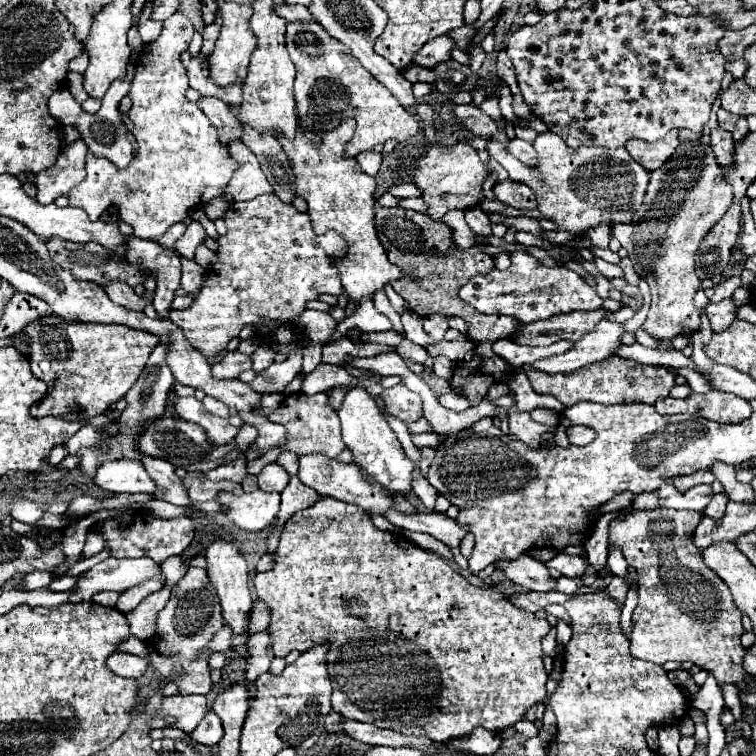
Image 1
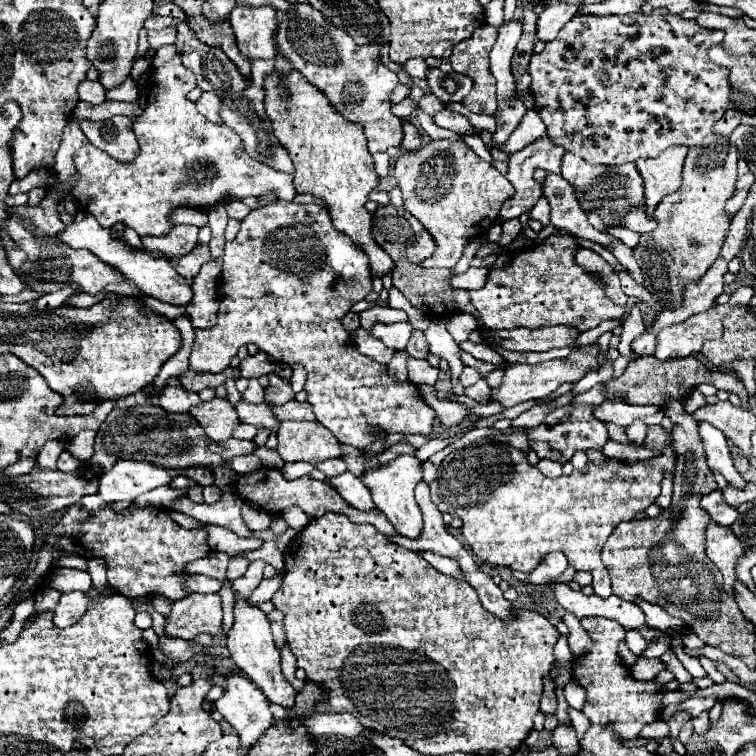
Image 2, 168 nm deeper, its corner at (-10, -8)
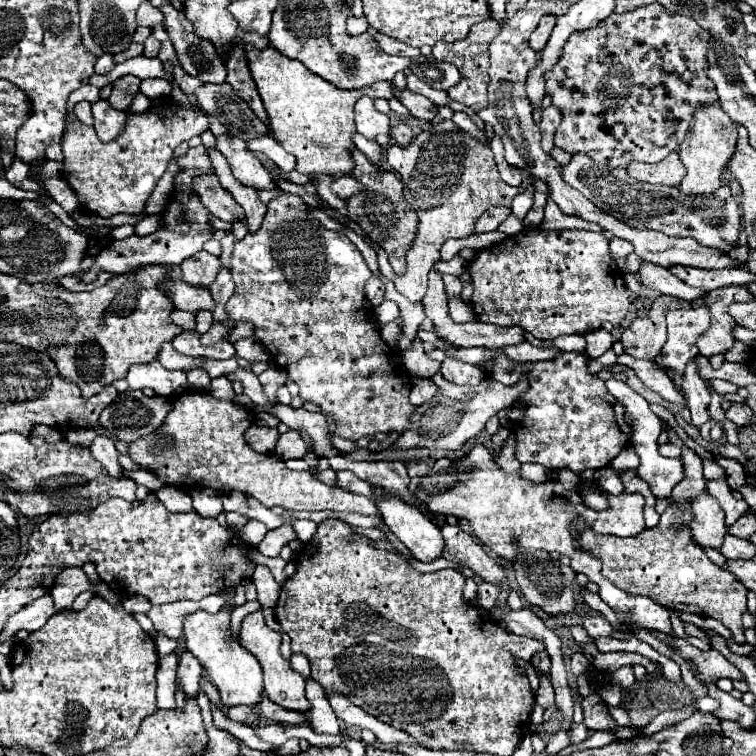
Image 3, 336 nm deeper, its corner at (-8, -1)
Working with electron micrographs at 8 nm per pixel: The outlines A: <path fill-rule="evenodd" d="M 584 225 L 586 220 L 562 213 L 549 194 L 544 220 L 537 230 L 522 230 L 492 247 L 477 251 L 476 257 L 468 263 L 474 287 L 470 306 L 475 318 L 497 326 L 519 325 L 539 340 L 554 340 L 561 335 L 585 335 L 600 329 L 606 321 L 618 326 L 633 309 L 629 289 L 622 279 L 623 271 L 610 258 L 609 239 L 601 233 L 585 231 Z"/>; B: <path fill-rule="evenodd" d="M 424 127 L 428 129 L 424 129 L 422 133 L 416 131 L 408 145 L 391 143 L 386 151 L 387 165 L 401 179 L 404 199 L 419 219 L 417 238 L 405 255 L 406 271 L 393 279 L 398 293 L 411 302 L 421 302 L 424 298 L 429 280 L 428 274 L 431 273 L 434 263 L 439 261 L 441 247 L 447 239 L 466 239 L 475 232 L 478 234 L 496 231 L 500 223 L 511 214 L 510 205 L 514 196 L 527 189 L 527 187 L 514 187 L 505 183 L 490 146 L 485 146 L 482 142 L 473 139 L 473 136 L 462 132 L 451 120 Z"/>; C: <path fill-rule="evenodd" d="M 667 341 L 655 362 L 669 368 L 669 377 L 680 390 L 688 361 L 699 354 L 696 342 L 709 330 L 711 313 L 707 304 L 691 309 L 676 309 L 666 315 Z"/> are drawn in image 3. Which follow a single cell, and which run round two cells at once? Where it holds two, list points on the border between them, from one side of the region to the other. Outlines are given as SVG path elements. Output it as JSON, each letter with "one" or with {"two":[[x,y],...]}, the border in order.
{"A":{"two":[[538,229],[561,229],[583,229]]},"B":{"two":[[509,206],[490,206],[474,223],[474,232]]},"C":"one"}

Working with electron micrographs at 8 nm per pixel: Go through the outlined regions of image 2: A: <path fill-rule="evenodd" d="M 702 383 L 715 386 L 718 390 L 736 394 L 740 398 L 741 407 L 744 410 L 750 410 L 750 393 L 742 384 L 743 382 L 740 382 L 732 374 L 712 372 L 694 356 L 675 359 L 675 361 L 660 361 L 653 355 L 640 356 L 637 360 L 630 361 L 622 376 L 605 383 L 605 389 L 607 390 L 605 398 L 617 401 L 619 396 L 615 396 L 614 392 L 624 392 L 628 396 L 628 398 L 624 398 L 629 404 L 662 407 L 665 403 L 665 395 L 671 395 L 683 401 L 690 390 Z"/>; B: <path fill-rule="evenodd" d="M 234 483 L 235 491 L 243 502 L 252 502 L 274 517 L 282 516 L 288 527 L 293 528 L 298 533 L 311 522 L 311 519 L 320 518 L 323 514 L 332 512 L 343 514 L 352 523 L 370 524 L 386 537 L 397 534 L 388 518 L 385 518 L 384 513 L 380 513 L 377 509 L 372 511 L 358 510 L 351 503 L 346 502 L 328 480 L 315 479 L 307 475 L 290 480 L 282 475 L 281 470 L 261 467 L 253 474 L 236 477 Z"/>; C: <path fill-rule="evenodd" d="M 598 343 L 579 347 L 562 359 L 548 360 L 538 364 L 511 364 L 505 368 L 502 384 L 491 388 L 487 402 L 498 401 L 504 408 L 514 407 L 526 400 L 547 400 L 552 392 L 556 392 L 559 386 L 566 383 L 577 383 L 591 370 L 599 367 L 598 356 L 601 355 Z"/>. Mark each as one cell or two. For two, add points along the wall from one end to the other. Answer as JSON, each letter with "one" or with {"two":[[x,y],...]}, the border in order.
{"A":"one","B":{"two":[[280,515],[287,507],[296,506],[310,519]]},"C":"one"}

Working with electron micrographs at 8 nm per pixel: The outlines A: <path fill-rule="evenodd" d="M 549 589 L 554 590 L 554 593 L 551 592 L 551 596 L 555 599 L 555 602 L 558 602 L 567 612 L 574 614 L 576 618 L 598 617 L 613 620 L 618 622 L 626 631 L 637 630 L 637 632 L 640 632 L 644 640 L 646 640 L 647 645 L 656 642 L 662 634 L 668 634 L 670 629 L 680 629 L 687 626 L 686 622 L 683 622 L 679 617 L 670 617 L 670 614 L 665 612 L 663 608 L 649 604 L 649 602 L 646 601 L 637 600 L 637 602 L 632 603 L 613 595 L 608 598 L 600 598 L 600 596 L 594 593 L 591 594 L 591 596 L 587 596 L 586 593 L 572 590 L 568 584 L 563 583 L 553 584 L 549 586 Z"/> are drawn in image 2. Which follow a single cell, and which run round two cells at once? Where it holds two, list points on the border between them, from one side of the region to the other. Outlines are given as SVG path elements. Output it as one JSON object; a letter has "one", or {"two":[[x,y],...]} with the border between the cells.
{"A":{"two":[[636,602],[642,610],[646,622],[665,633]]}}

